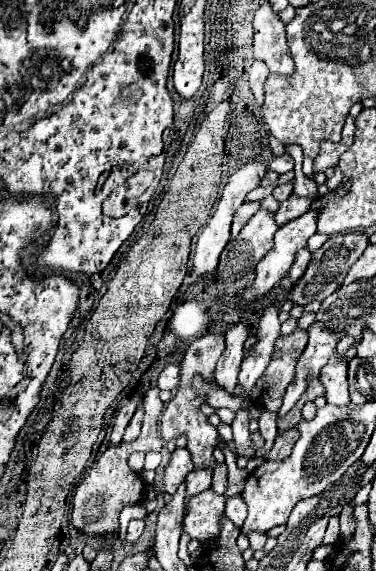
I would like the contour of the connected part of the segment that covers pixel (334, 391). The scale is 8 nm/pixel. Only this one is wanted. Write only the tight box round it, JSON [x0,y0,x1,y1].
[320,337,352,407]

